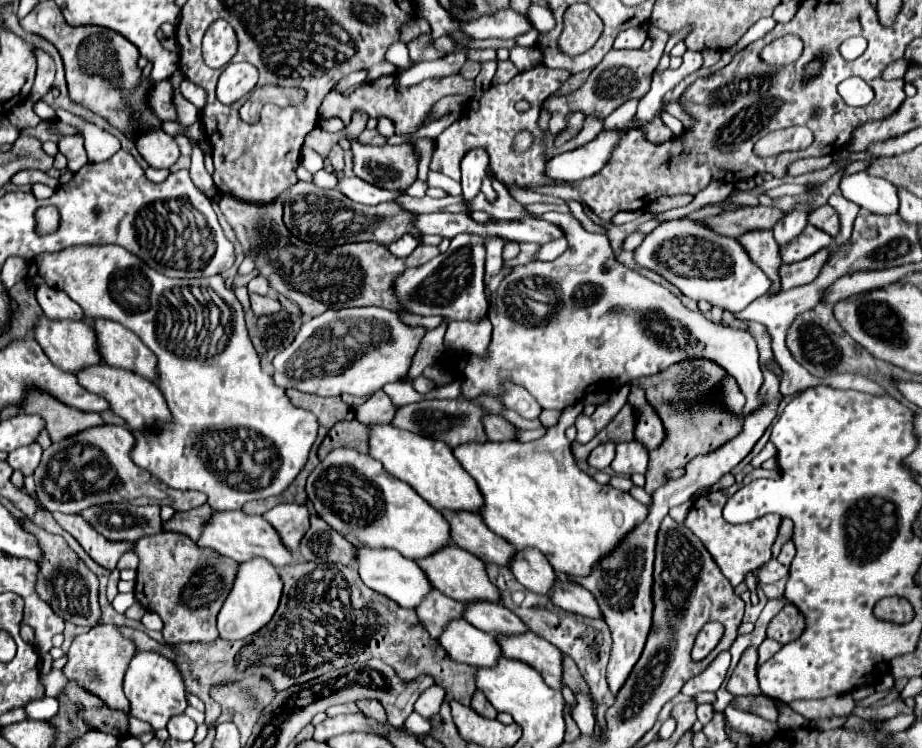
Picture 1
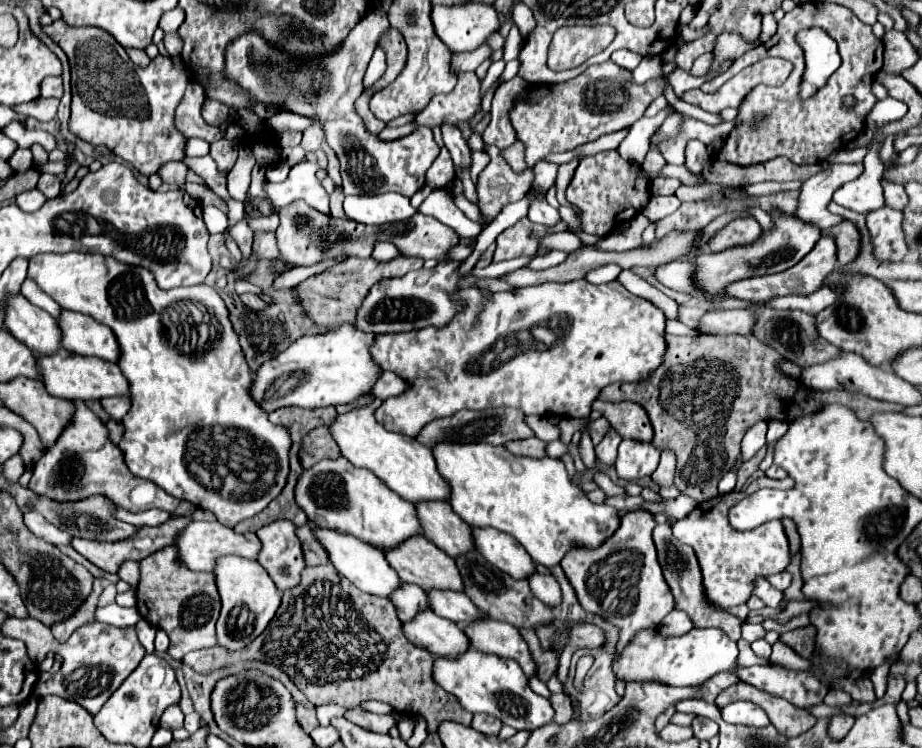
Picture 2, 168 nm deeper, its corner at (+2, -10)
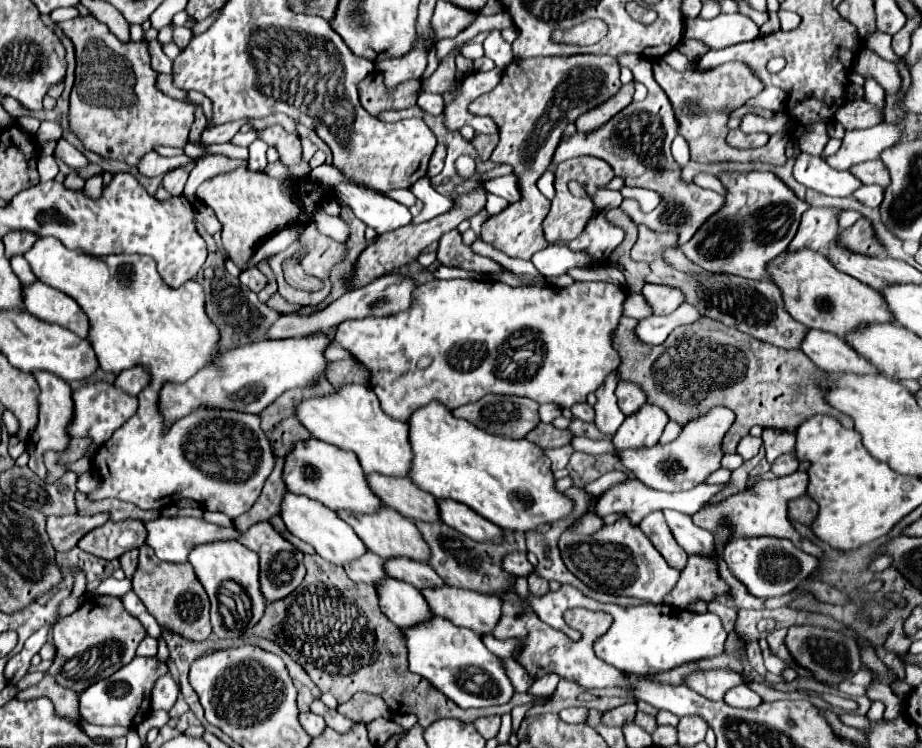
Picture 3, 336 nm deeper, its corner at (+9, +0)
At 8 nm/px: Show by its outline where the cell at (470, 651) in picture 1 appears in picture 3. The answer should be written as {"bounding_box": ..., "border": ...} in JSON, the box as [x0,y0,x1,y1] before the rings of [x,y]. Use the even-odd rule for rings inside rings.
{"bounding_box":[376,580,432,628],"border":[[[384,580],[376,586],[380,594],[380,610],[398,628],[414,628],[422,620],[430,620],[432,612],[420,590],[400,580]]]}

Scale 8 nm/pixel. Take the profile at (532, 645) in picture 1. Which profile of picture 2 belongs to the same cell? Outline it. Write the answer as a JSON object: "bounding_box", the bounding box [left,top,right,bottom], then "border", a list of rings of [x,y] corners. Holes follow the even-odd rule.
{"bounding_box":[463,618,535,676],"border":[[[481,618],[463,626],[465,636],[471,646],[477,650],[487,650],[489,654],[497,654],[501,658],[513,658],[521,664],[527,676],[535,674],[535,660],[529,652],[529,646],[521,638],[519,630],[509,622],[499,622],[495,618]]]}

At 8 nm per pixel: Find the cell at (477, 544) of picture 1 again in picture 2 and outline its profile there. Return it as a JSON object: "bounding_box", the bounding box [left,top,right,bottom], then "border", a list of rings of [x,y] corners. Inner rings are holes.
{"bounding_box":[415,500,473,556],"border":[[[445,500],[417,502],[415,510],[421,522],[421,534],[449,556],[465,554],[473,548],[471,526],[463,522]]]}

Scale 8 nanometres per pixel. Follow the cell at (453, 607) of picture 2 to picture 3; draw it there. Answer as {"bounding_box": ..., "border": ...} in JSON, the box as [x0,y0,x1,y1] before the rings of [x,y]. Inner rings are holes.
{"bounding_box":[386,558,444,590],"border":[[[402,558],[386,560],[386,572],[392,578],[408,582],[408,584],[412,584],[418,590],[444,586],[444,580],[428,564],[416,562],[416,560],[402,560]]]}

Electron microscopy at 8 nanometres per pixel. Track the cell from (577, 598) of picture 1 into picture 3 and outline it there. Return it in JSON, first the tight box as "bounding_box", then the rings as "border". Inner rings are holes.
{"bounding_box":[502,552,534,576],"border":[[[524,552],[508,554],[508,556],[504,558],[502,566],[504,566],[506,572],[510,572],[510,574],[514,574],[514,576],[528,576],[528,574],[534,570],[534,566],[528,562],[528,558],[526,558]]]}

